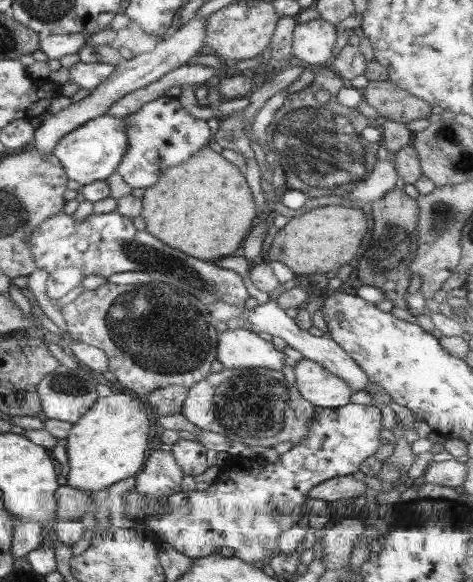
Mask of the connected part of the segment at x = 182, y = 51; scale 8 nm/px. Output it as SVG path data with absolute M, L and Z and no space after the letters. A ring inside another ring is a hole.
M208 16L200 17L200 19L194 17L179 27L170 38L162 38L158 41L150 52L134 57L125 57L122 62L116 64L115 69L105 82L101 82L98 86L90 89L91 93L89 95L55 113L49 112L41 125L33 132L33 142L29 147L36 149L38 152L50 153L56 143L71 130L78 128L82 123L88 122L92 118L104 115L110 103L130 94L130 92L152 84L169 70L186 65L190 57L196 55L200 47L203 46L203 28L207 18Z

